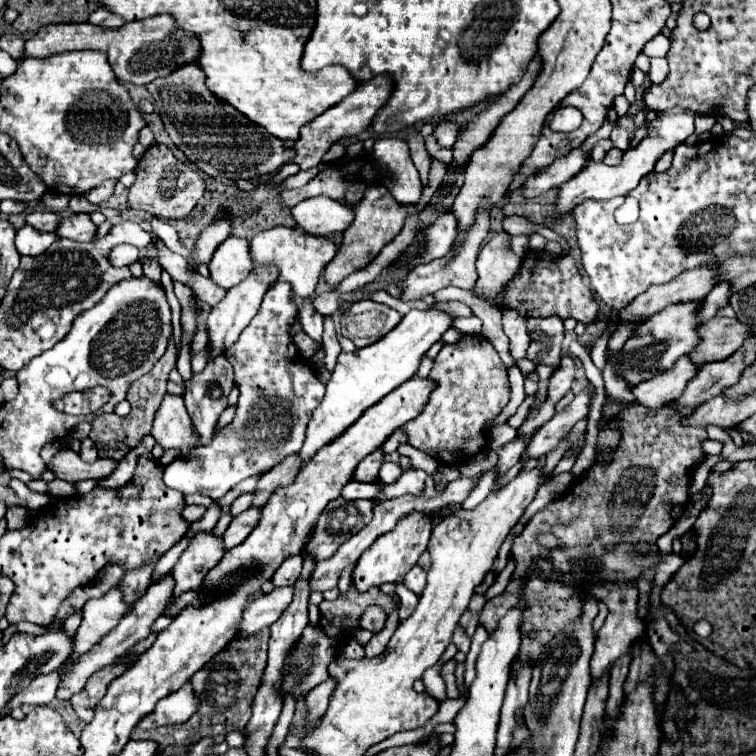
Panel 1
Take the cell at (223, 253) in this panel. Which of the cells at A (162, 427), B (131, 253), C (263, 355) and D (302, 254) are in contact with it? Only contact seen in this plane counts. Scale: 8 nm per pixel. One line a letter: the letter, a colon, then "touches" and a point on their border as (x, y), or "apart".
A: apart
B: apart
C: apart
D: touches (249, 254)

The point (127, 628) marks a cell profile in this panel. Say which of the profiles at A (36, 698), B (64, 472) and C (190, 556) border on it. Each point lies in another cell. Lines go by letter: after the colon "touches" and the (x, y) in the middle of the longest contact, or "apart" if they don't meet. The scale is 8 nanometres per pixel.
A: touches (59, 685)
B: apart
C: touches (173, 587)

